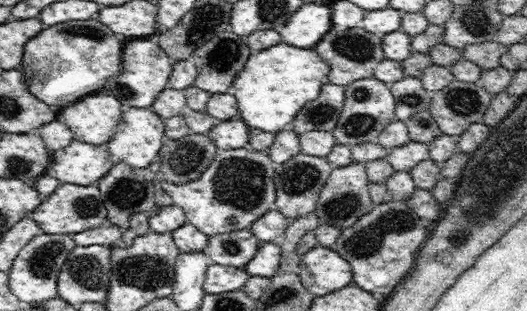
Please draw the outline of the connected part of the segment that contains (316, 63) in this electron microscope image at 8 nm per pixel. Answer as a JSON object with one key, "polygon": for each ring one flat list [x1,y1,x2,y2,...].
{"polygon":[[281,42,259,52,259,56,249,58,245,70,232,84,238,112,247,126,274,134,285,129,292,130,292,122,298,112,320,95,321,86,328,80,329,64,321,60,313,48,307,50]]}

